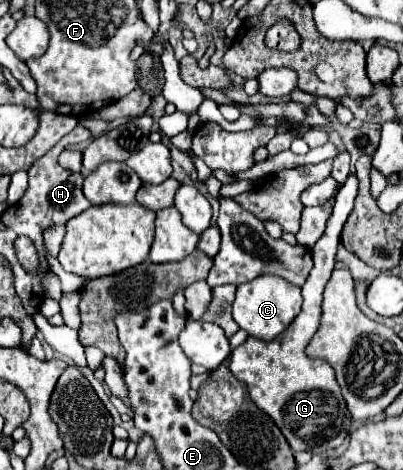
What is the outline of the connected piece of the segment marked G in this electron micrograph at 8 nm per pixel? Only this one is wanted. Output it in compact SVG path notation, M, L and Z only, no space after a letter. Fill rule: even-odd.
M349 174L347 182L337 194L335 208L323 238L311 248L315 264L307 282L301 286L303 308L299 316L285 328L283 334L279 334L279 342L277 338L265 342L249 336L239 348L233 350L233 358L229 362L233 376L247 384L249 396L255 402L255 406L273 418L273 422L279 426L279 430L283 432L293 450L327 452L339 448L349 436L351 414L341 396L339 384L335 382L335 372L323 360L311 360L305 354L305 346L309 344L321 322L321 294L333 272L341 226L345 224L349 212L353 210L355 194L357 194L357 176Z

